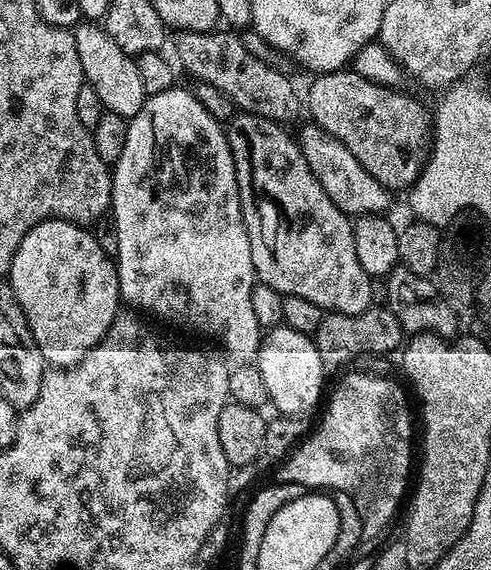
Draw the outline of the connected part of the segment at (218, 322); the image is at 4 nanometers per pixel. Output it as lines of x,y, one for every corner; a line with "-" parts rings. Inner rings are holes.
175,85
164,89
160,93
149,96
140,113
129,120
127,140
124,141
124,149
118,162
113,164
112,178
114,188
110,205
112,219
114,215
114,235
118,238
118,255
116,251
116,266
118,269
118,294
126,299
134,307
143,307
146,311
155,311
166,319
178,319
181,315
190,315
186,323
194,331
202,335
211,335
222,342
221,350
227,356
235,355
235,360
250,361
257,356
258,346
262,343
264,328
256,321
256,312
252,309
252,289
256,282
254,266
252,265
252,245
248,241
248,233
242,216
242,203
238,199
238,178
234,168
234,158
230,152
230,140
227,138
223,124
200,105
200,101
194,96
193,90
186,91
181,85

